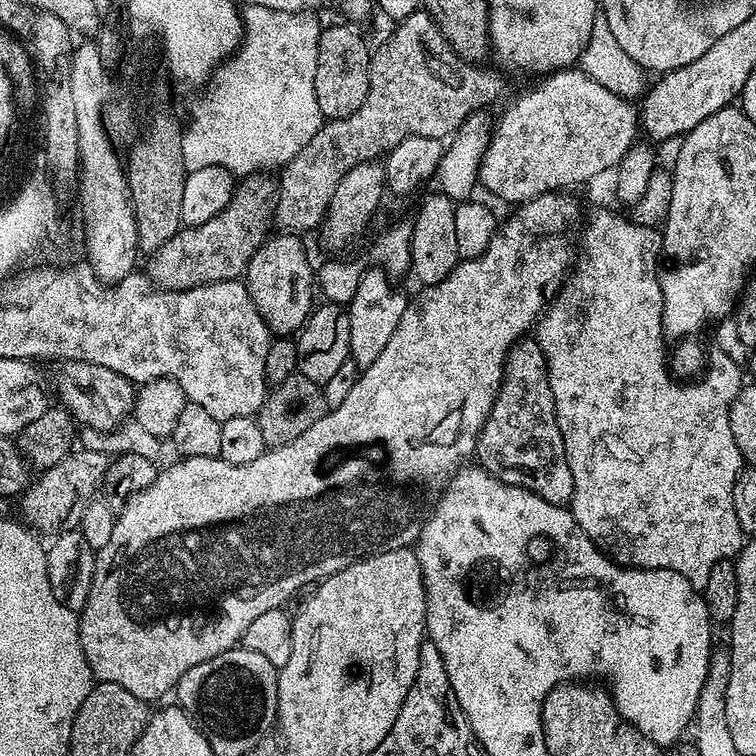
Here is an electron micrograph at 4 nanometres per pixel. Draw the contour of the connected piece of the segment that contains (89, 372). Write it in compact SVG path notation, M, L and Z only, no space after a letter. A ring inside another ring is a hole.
M65 360L60 368L59 403L72 413L81 425L89 424L96 434L113 432L136 411L137 385L106 366L94 366L94 362Z

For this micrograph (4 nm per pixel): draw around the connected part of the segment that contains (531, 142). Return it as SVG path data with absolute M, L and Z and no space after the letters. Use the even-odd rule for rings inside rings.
M575 67L566 68L558 72L545 75L541 84L533 86L529 92L524 92L504 113L500 116L500 121L495 121L492 137L488 142L488 149L484 155L484 161L480 167L480 184L492 196L497 196L500 200L505 200L511 206L519 206L525 204L528 200L538 198L547 192L559 192L561 190L576 190L579 184L588 184L591 180L599 178L603 172L611 173L619 164L620 159L626 154L626 150L630 150L633 144L638 140L638 129L641 127L640 112L637 105L631 100L624 100L618 94L614 94L610 90L606 90L604 86L598 86L598 82L594 82L594 78L587 76L583 70L577 70Z

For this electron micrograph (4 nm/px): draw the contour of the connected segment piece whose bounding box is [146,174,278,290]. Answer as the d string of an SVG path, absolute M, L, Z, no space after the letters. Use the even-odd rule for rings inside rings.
M248 174L237 183L229 204L221 213L208 222L194 227L182 227L156 252L147 257L146 275L157 288L166 290L186 290L199 284L213 284L223 280L240 280L245 275L248 263L274 228L276 214L277 181L268 174Z

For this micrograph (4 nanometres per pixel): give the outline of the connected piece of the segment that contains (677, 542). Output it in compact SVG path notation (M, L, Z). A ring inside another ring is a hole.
M600 208L600 209L598 209L598 210L597 210L597 212L596 212L596 213L594 213L594 214L593 214L593 216L592 216L592 217L590 217L590 218L589 218L589 220L588 220L588 225L586 225L586 226L585 226L585 228L584 228L584 233L582 233L582 234L581 234L581 236L580 236L580 240L579 240L579 236L578 236L578 259L577 259L577 260L576 260L576 261L575 261L575 264L574 264L574 267L573 267L573 268L572 268L572 269L571 269L571 272L570 272L570 275L569 275L569 276L568 276L568 277L567 277L567 279L565 279L565 281L564 281L564 283L563 283L563 284L561 284L561 285L560 285L560 290L559 290L559 292L557 292L557 293L556 293L556 295L555 295L555 297L554 297L554 299L553 299L553 300L552 300L552 301L551 301L551 303L549 303L549 304L548 304L548 305L547 305L547 307L545 307L545 309L544 309L544 311L543 311L543 313L542 313L542 315L541 315L541 317L540 317L540 319L539 319L539 321L538 321L538 323L537 323L537 324L536 324L536 325L535 325L535 328L534 328L534 339L535 339L535 341L536 341L536 344L537 344L537 346L539 346L539 348L541 348L541 349L542 349L542 350L543 350L543 351L544 351L544 357L545 357L545 358L546 358L546 366L547 366L547 367L548 367L548 381L549 381L549 382L550 382L550 390L551 390L551 391L552 391L552 393L553 393L553 394L554 394L554 410L555 410L555 411L556 411L556 417L557 417L557 418L558 418L558 430L562 430L562 442L563 442L563 443L564 443L564 445L565 445L565 446L566 446L566 462L570 462L570 475L571 475L571 476L573 476L573 478L574 478L574 490L575 490L575 491L576 491L576 493L574 493L574 494L573 494L573 496L572 496L572 499L571 499L571 501L570 501L570 510L571 510L571 511L572 511L572 513L573 513L573 514L574 514L574 518L575 518L575 519L576 519L576 521L577 521L577 522L578 522L578 526L582 526L582 530L586 530L586 534L587 534L587 535L588 535L588 536L589 536L589 537L590 537L590 539L591 539L591 540L593 540L593 542L595 542L595 544L596 544L596 547L597 547L597 548L599 548L599 549L600 549L600 551L601 551L601 552L603 552L603 553L605 553L605 554L607 554L607 555L608 555L608 556L609 556L609 557L611 557L611 559L613 559L613 560L615 560L615 561L616 561L616 563L617 563L617 564L623 564L623 565L625 565L625 566L627 566L627 567L629 567L629 568L665 568L665 569L666 569L666 570L674 570L674 571L675 571L675 572L677 572L677 573L678 573L678 574L682 574L682 578L686 578L686 582L690 582L690 586L694 586L694 587L695 587L695 588L697 588L697 589L698 589L698 590L702 590L702 589L704 589L704 587L705 587L705 586L706 586L706 578L710 578L710 570L714 570L714 566L715 566L715 565L716 565L716 563L717 563L717 562L718 562L718 561L719 561L719 560L732 560L732 559L733 559L733 558L734 558L734 557L735 557L735 556L737 556L737 554L739 554L739 553L740 553L740 548L741 548L741 546L743 546L743 545L744 545L744 541L745 541L745 539L746 539L746 535L745 535L745 533L744 533L744 532L743 532L743 530L741 530L741 529L740 529L740 526L739 526L739 524L738 524L738 517L737 517L737 515L736 515L736 514L734 514L734 503L733 503L733 495L732 495L732 493L733 493L733 491L734 491L734 484L735 484L735 480L736 480L736 479L737 479L737 478L738 478L738 476L739 476L739 474L740 474L740 472L741 472L741 469L742 469L742 468L744 468L744 467L745 467L745 462L744 462L744 459L743 459L743 457L741 457L741 456L740 456L740 454L739 454L739 450L738 450L738 445L737 445L737 443L736 443L736 442L734 442L734 437L733 437L733 431L732 431L732 430L731 430L731 428L730 428L730 414L729 414L729 413L728 413L728 411L729 411L729 410L731 410L731 404L732 404L732 403L733 403L733 402L734 402L734 400L735 400L735 398L736 398L736 393L737 393L737 392L739 392L739 390L740 390L740 389L741 389L741 387L742 387L742 380L740 380L740 372L742 372L742 368L741 368L741 365L739 365L739 364L735 364L735 363L734 363L734 361L733 361L733 359L731 359L731 358L728 358L728 357L727 357L727 356L726 356L726 354L725 354L725 353L724 353L724 352L721 352L721 351L719 351L719 350L716 350L716 351L713 351L713 353L714 353L714 354L713 354L713 356L712 356L712 353L711 353L711 355L709 355L709 356L708 356L708 357L707 357L707 360L706 360L706 371L705 371L705 372L704 372L704 373L703 373L703 375L701 375L701 376L700 376L700 377L699 377L699 379L697 379L697 380L696 380L696 381L695 381L695 382L681 382L681 381L680 381L680 380L679 380L679 379L676 379L676 378L674 378L674 377L673 377L673 375L672 375L672 373L671 373L671 371L670 371L670 369L669 369L669 366L668 366L668 356L667 356L667 355L666 355L666 348L665 348L665 352L664 352L664 340L665 340L665 341L666 341L666 333L665 333L665 331L664 331L664 299L663 299L663 298L662 298L662 286L661 286L661 285L660 285L660 272L659 272L659 271L658 271L658 267L657 267L657 268L656 268L656 263L658 263L658 262L659 262L659 263L661 263L661 260L662 260L662 249L663 249L663 247L664 247L664 237L663 237L663 235L662 235L662 232L661 232L661 229L660 229L660 228L659 228L659 227L655 227L655 228L651 228L651 227L650 227L650 226L646 226L646 225L645 225L645 224L637 224L637 223L636 223L636 221L635 221L635 220L633 220L633 219L631 219L631 218L627 218L627 217L626 217L626 216L625 216L625 218L624 218L624 217L622 217L622 216L619 216L619 214L618 214L618 213L616 213L616 212L607 212L607 210L606 210L606 209L604 209L604 208Z

